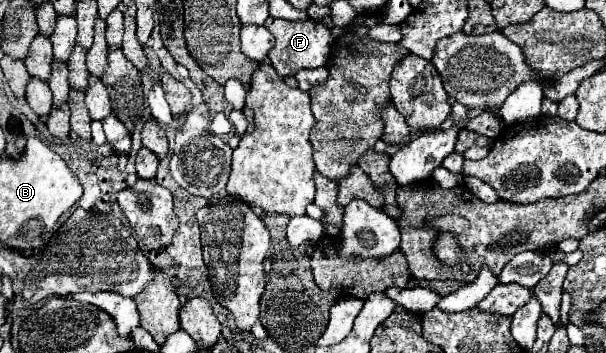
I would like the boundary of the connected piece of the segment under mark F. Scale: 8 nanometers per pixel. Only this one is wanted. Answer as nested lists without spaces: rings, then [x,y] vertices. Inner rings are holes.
[[[274,19],[274,23],[268,27],[268,31],[274,35],[276,43],[268,53],[268,59],[276,73],[280,77],[294,75],[298,69],[316,69],[324,67],[328,63],[330,45],[332,45],[332,33],[322,21],[306,19],[306,21],[286,21],[286,19]]]

